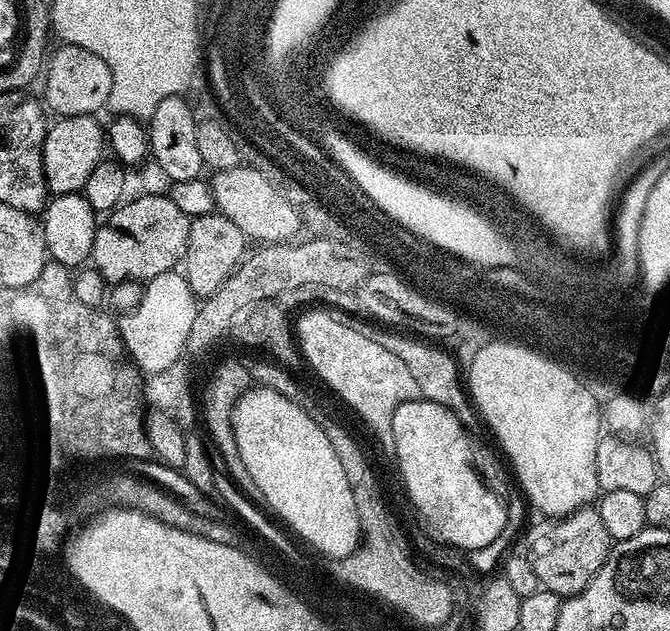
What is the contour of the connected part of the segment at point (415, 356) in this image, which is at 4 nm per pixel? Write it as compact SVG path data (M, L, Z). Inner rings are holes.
M333 309L331 313L333 318L337 319L338 322L345 323L346 326L351 327L358 334L373 339L375 343L379 343L386 350L401 358L402 362L409 367L410 374L417 381L421 397L425 400L434 401L435 404L446 406L459 418L466 432L475 434L479 428L482 428L482 420L479 413L468 397L467 391L465 389L464 391L462 390L462 384L457 374L457 366L459 367L459 365L457 359L451 353L449 355L446 351L416 338L386 328L380 328L374 324L376 323L375 321L359 317L355 314L349 314L344 310Z

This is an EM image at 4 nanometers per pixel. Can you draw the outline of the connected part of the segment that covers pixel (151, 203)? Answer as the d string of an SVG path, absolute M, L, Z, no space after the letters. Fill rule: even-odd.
M146 195L131 198L107 215L97 227L91 261L107 283L147 282L158 274L173 271L188 249L192 218L172 202L169 195Z

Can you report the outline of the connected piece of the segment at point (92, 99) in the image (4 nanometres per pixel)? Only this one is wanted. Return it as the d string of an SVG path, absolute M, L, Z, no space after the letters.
M64 44L60 46L60 49L53 51L51 55L47 57L46 60L46 71L42 76L42 85L44 84L44 100L43 103L47 105L49 109L50 107L56 111L55 115L57 117L61 116L90 116L96 113L99 113L99 108L102 109L107 105L108 99L110 98L110 90L112 89L112 75L110 74L110 66L106 66L106 62L102 62L102 58L98 58L98 54L90 54L90 50L82 50L82 46L74 46L73 44Z

